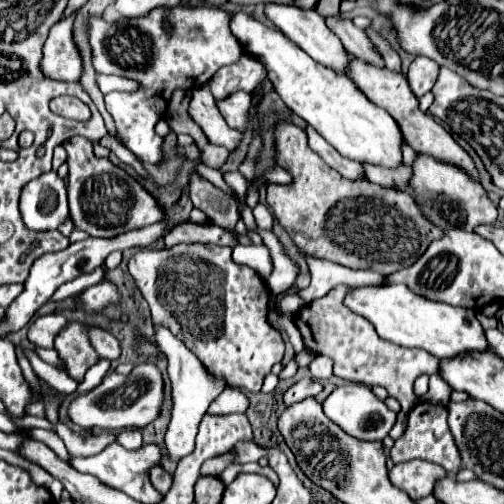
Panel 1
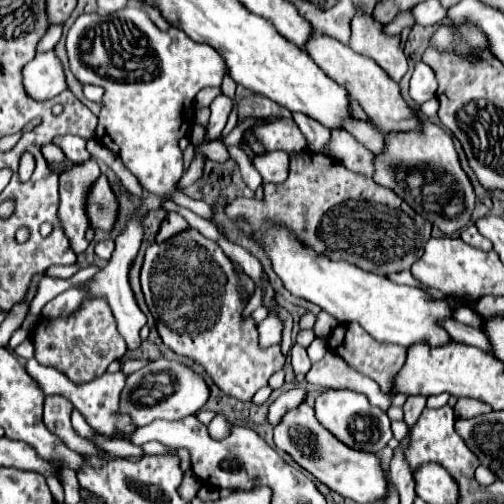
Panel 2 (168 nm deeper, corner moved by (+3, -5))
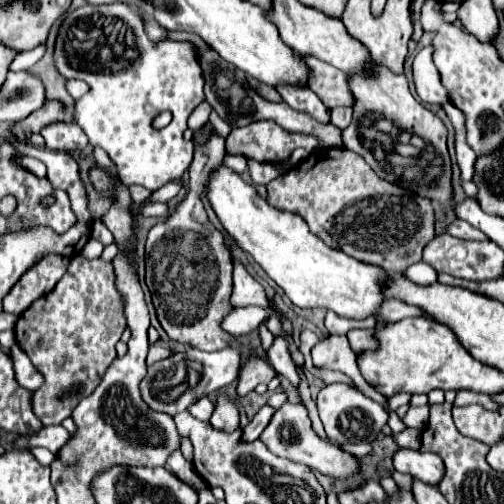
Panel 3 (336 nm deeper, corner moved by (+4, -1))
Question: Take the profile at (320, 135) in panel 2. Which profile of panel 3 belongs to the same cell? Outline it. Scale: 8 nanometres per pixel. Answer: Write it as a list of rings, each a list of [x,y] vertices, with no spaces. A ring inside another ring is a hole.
[[[278,87],[282,99],[296,111],[312,115],[320,123],[330,123],[328,107],[308,87]]]

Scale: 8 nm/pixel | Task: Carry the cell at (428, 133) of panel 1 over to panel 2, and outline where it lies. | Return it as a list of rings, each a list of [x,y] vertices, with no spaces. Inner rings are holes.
[[[319,31],[311,33],[311,39],[305,43],[305,51],[325,71],[327,77],[331,77],[335,83],[345,87],[347,93],[361,103],[363,111],[367,113],[369,121],[375,127],[383,131],[415,131],[419,123],[417,111],[413,111],[401,97],[399,83],[389,79],[389,75],[385,75],[385,71],[371,57],[361,55],[353,51],[349,45],[339,43],[337,39],[323,35]]]

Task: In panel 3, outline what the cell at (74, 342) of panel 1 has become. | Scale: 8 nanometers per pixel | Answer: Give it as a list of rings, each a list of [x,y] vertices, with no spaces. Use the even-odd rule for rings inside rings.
[[[76,255],[72,257],[72,263],[68,265],[68,271],[64,277],[56,283],[56,287],[48,293],[36,299],[28,311],[24,311],[16,323],[16,341],[26,351],[30,361],[36,369],[44,375],[44,385],[34,391],[32,407],[36,417],[44,425],[60,425],[66,417],[70,417],[72,409],[82,397],[88,397],[96,385],[100,383],[106,367],[116,359],[114,345],[120,341],[126,319],[124,319],[124,303],[120,293],[114,287],[114,273],[112,263],[104,263],[102,259],[86,261],[84,257]]]

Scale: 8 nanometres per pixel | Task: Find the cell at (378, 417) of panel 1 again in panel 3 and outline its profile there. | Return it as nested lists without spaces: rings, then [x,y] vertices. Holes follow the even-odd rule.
[[[332,383],[320,389],[316,405],[318,405],[320,419],[324,423],[326,437],[338,445],[362,443],[362,441],[372,443],[382,433],[382,427],[388,423],[388,413],[380,403],[372,401],[360,389],[350,387],[346,383]]]

